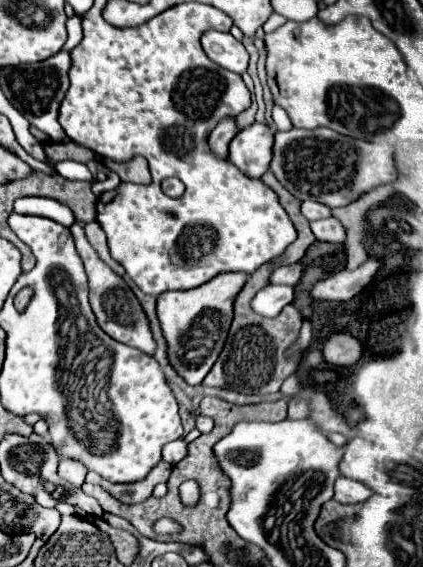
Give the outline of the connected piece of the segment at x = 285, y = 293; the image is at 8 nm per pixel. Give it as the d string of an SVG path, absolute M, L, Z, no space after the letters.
M266 286L254 296L252 310L258 312L260 316L274 318L282 312L286 304L292 302L292 296L294 296L292 286Z

